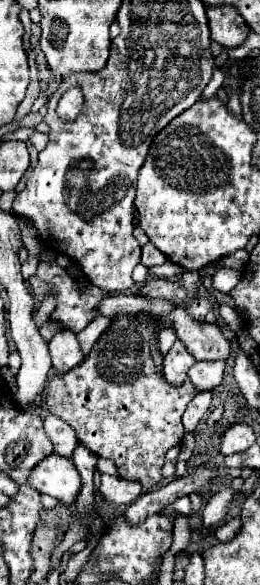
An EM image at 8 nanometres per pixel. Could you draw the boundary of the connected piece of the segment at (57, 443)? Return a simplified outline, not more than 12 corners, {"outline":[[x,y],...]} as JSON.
{"outline":[[48,414],[44,430],[58,456],[70,458],[78,436],[62,418]]}

